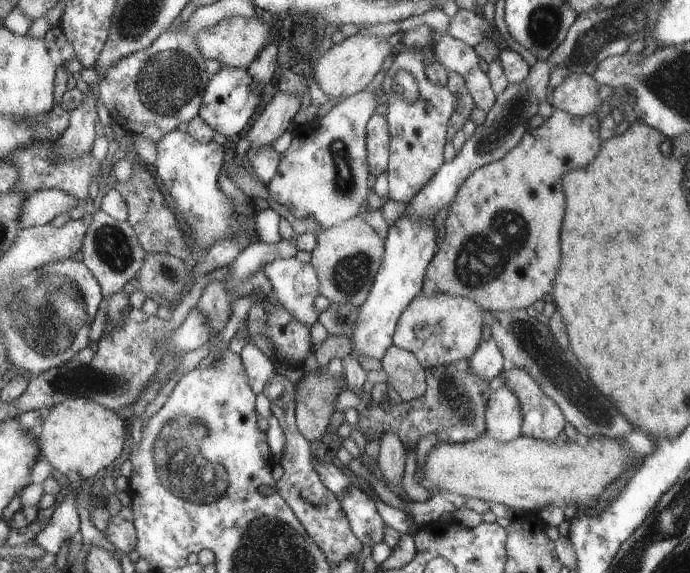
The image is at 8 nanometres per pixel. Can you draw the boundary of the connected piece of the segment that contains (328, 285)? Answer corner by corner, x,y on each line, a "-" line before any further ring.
353,216
341,225
327,228
317,235
317,247
311,252
310,264
316,269
319,289
332,303
364,304
371,292
379,268
382,266
384,240
376,230
364,222
364,217

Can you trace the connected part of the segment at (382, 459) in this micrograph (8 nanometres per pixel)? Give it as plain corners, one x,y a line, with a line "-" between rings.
386,433
380,438
377,464
386,483
400,485
406,462
406,448
396,433

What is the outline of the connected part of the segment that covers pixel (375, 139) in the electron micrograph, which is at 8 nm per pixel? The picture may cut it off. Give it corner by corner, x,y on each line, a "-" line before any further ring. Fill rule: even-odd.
374,114
366,126
367,159
371,163
373,178
387,170
389,161
389,129
386,117

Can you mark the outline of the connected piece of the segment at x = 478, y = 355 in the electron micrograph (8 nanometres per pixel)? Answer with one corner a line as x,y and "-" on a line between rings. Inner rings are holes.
494,337
479,344
479,348
470,358
471,369
484,380
490,382
498,376
507,364

